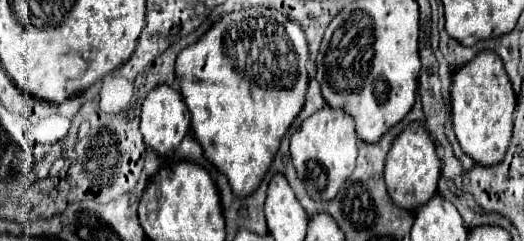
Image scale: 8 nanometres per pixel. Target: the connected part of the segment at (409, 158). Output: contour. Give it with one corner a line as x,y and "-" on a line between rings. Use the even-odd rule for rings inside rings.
413,122
409,124
393,142
385,158
385,184
391,200
405,208
415,210
425,204
437,192
437,180
441,172
441,162
435,152
435,144
423,124

